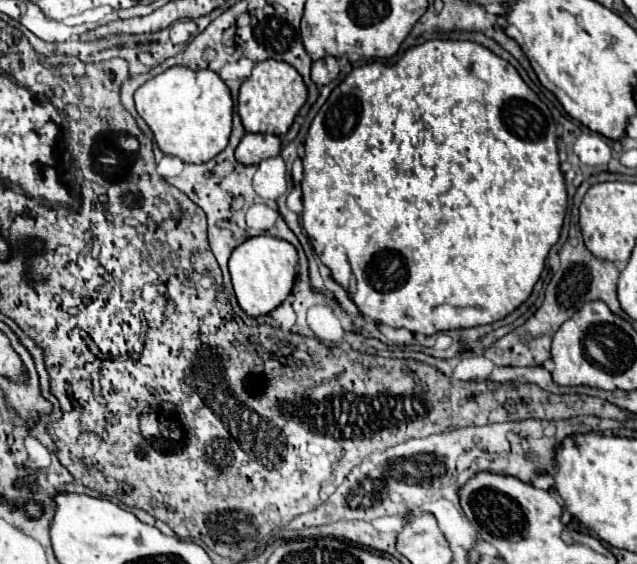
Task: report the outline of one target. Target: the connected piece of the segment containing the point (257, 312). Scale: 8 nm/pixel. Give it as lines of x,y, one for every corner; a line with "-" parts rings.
255,236
239,244
229,258
229,272
237,304
249,318
259,318
273,312
291,292
295,282
297,250
279,238
273,236

